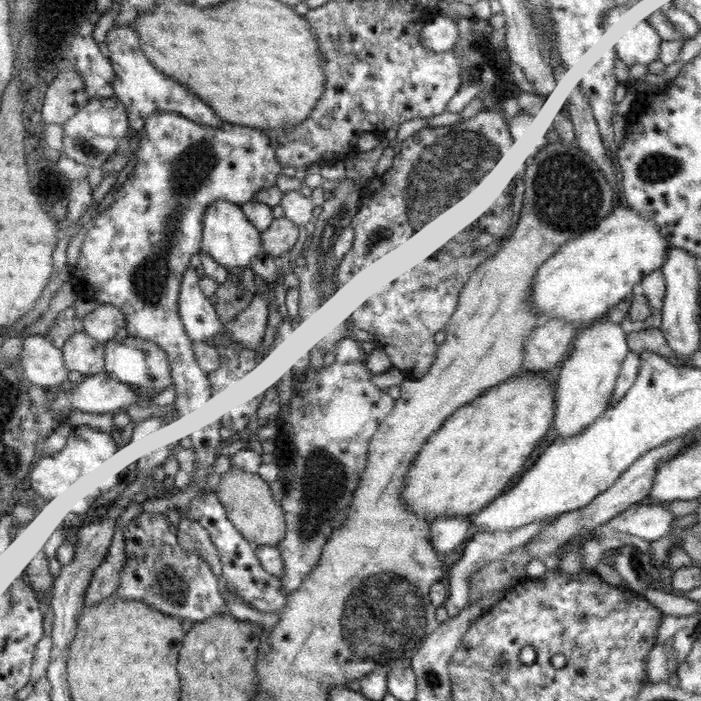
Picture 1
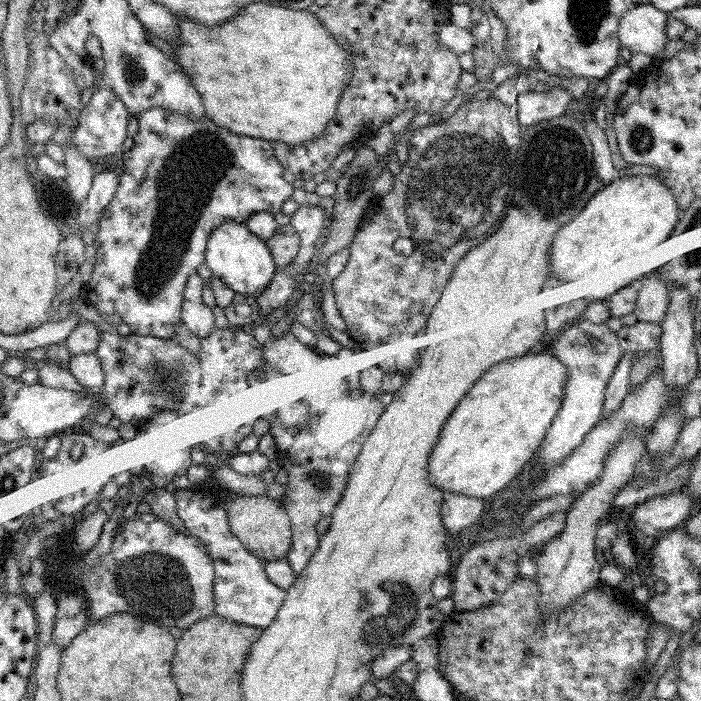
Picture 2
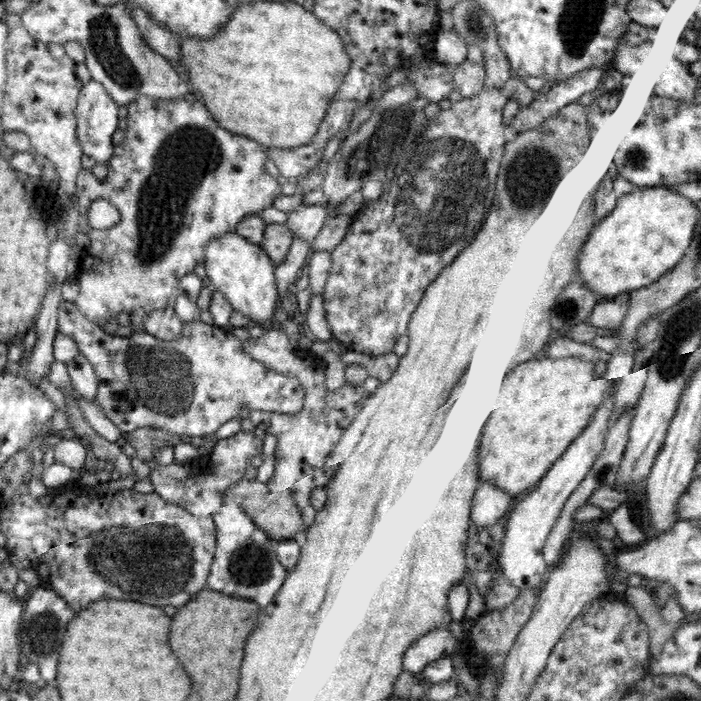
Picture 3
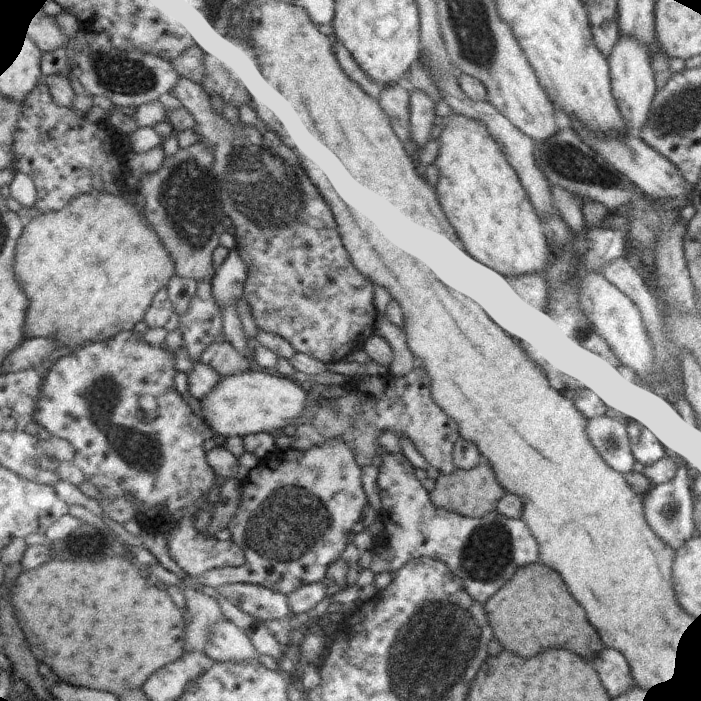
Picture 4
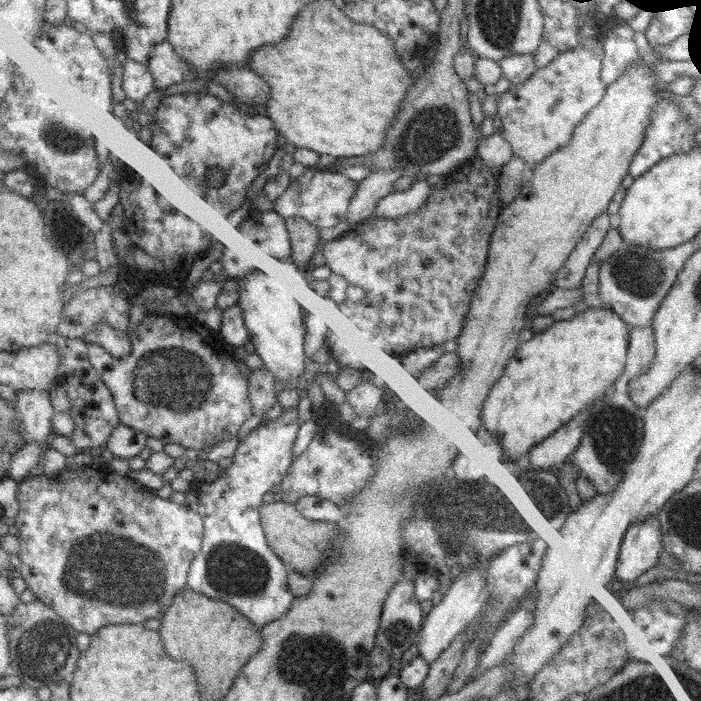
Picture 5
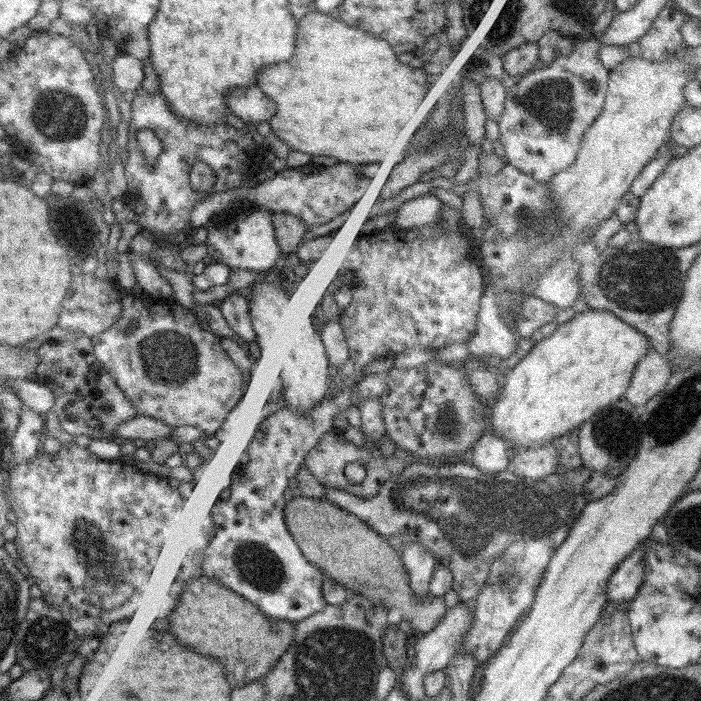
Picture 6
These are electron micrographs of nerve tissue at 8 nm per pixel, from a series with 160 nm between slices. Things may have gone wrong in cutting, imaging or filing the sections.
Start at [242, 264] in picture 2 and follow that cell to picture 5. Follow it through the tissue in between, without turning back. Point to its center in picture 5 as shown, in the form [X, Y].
[270, 302]

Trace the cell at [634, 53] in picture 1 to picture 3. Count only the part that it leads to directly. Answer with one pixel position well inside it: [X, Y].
[667, 77]

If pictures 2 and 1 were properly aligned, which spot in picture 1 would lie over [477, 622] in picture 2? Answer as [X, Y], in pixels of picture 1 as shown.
[477, 627]

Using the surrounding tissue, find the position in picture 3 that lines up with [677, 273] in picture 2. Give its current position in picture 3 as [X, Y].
[677, 283]

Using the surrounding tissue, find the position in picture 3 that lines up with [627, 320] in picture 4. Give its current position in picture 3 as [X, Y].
[516, 583]

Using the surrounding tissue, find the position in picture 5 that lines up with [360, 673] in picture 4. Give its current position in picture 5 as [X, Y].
[75, 517]

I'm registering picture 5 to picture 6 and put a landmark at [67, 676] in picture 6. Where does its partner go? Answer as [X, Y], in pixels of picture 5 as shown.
[67, 679]

